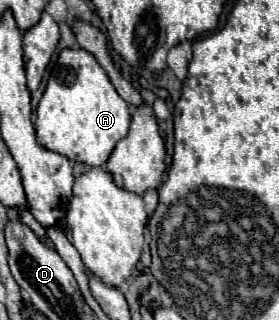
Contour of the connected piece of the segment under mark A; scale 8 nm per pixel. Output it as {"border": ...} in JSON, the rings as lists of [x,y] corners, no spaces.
{"border":[[[63,49],[37,107],[37,143],[73,163],[101,167],[107,163],[115,143],[127,135],[129,125],[127,103],[117,95],[95,57],[85,49]]]}

